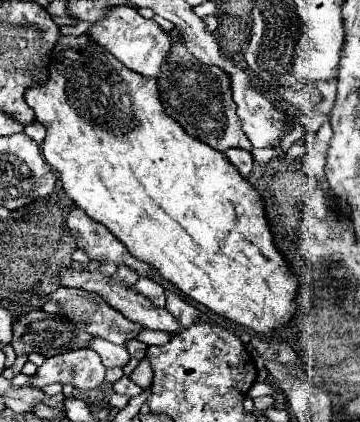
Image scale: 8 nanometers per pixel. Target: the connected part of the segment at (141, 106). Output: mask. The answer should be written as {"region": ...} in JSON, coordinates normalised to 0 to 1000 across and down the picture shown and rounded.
{"region":[[[169,83],[142,121],[131,192],[86,201],[69,239],[131,306],[119,372],[164,410],[181,457],[336,566],[375,614],[436,637],[519,704],[708,789],[747,794],[808,756],[831,671],[758,581],[719,457],[614,358],[536,329],[458,268],[431,187],[331,154],[247,83]]]}

